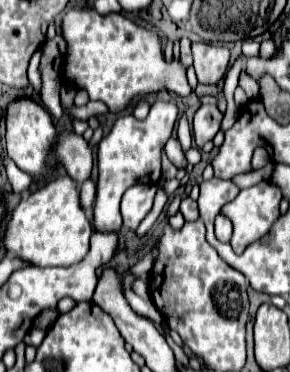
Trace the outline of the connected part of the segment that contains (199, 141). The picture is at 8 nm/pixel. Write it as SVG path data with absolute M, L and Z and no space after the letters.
M214 104L200 106L194 114L192 123L194 144L202 148L206 142L210 142L218 134L220 122L222 122L222 114Z

